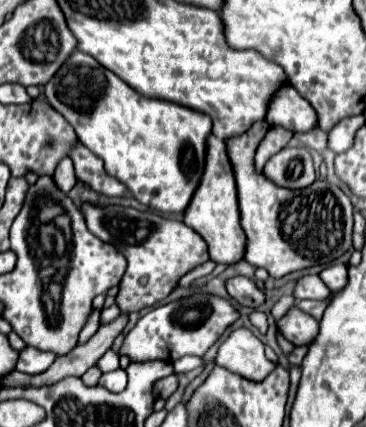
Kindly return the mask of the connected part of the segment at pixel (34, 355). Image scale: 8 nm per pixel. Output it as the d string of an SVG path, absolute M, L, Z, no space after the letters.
M26 346L24 350L18 352L16 370L24 374L38 374L38 372L44 372L54 360L56 356L52 356L52 352L40 352L38 348Z

